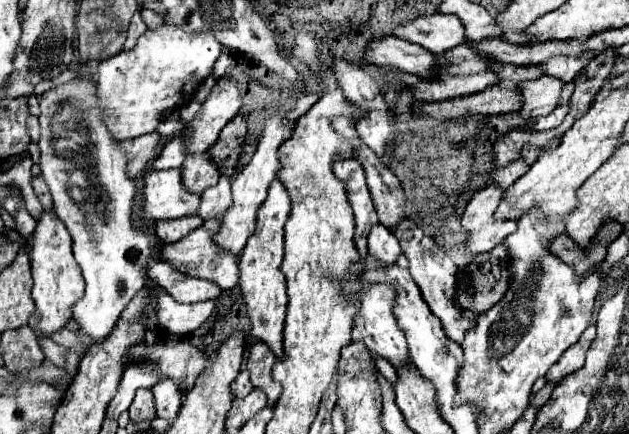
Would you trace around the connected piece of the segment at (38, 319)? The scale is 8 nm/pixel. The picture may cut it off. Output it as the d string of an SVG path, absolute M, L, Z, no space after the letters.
M42 211L40 219L36 221L30 245L32 249L28 251L28 255L32 263L32 299L36 303L36 311L28 319L28 327L34 329L36 337L46 337L68 323L72 305L84 295L84 279L78 263L72 257L72 237L54 211Z

